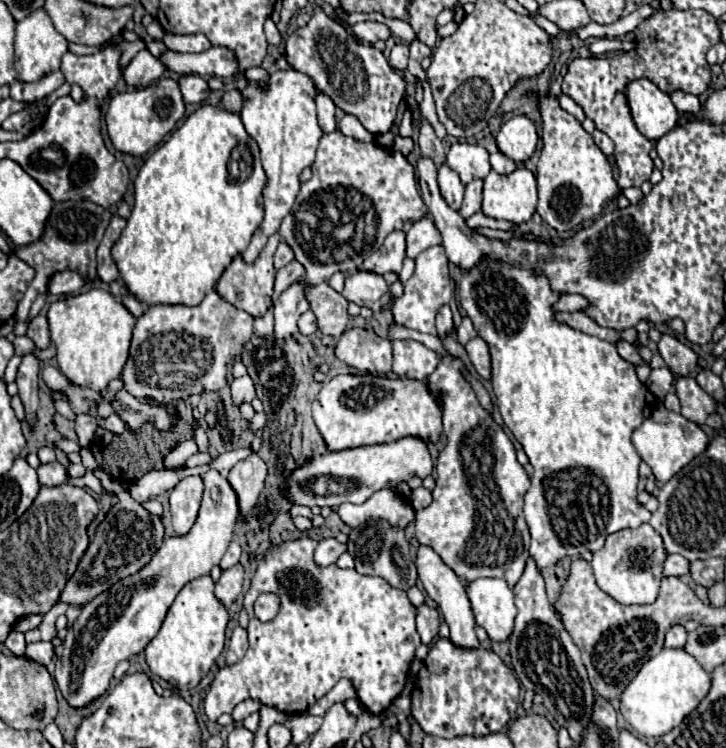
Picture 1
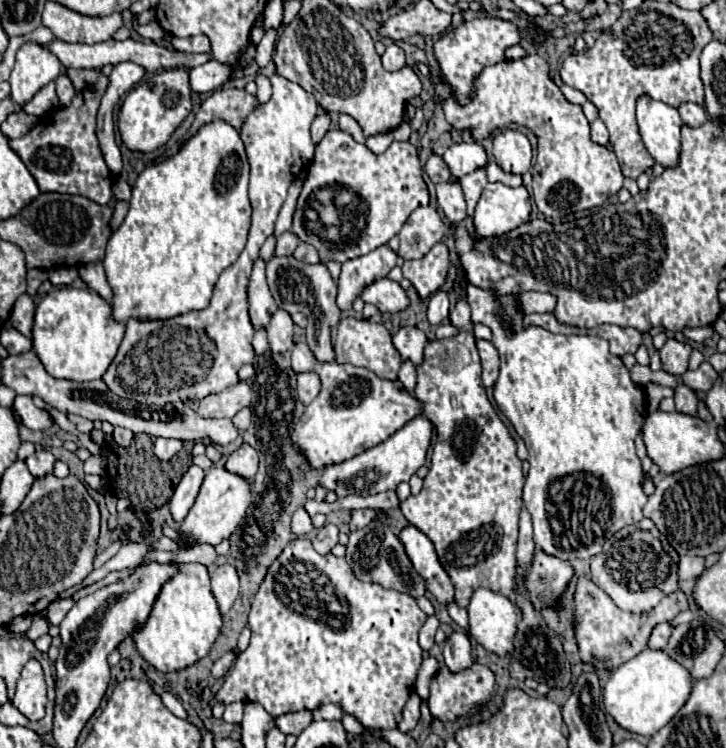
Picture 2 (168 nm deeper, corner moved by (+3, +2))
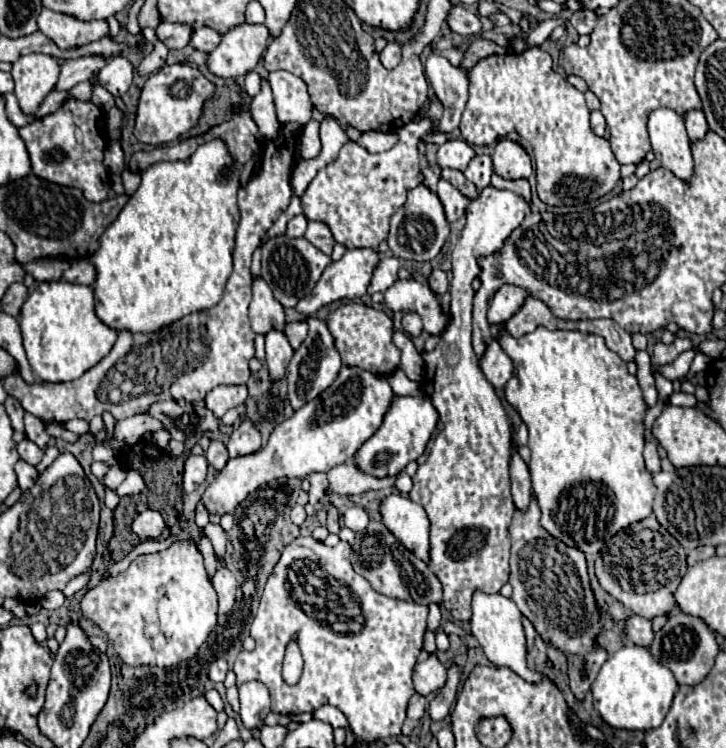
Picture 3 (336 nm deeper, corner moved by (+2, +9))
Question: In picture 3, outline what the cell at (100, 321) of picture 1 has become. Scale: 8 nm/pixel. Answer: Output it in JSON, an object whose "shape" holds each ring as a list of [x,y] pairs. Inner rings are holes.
{"shape":[[[47,281],[41,283],[25,301],[21,309],[21,333],[23,333],[23,347],[27,351],[27,359],[31,363],[31,369],[37,377],[45,381],[73,381],[79,379],[85,371],[95,367],[113,347],[117,339],[117,331],[105,325],[97,313],[95,313],[95,293],[93,287],[87,285],[75,285],[65,281]]]}

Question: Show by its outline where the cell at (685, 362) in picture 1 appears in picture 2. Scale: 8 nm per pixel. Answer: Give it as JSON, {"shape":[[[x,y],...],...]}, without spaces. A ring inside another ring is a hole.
{"shape":[[[670,338],[664,348],[660,350],[660,358],[662,358],[662,370],[668,374],[684,374],[688,370],[688,356],[690,356],[692,348],[690,344],[678,342],[674,338]]]}

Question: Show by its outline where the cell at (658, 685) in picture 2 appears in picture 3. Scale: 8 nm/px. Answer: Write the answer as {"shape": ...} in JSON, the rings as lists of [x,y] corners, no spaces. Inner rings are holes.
{"shape":[[[633,643],[623,645],[615,655],[611,655],[601,667],[597,681],[591,687],[593,703],[599,715],[617,729],[653,729],[659,727],[669,713],[673,695],[677,693],[677,679],[669,667],[661,667],[647,647],[637,647]]]}

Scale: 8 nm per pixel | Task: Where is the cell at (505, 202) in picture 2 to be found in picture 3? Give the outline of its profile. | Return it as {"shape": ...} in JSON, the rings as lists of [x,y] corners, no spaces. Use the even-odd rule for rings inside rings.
{"shape":[[[493,185],[485,187],[477,199],[473,199],[467,207],[467,223],[465,229],[453,249],[453,279],[451,279],[451,309],[449,323],[441,333],[439,343],[433,351],[421,351],[425,361],[425,375],[419,383],[421,391],[429,395],[433,407],[439,413],[439,421],[443,423],[443,431],[435,437],[433,449],[425,465],[419,465],[419,471],[413,475],[413,489],[409,499],[419,503],[431,521],[431,571],[443,585],[443,603],[451,615],[463,623],[471,619],[471,597],[475,591],[499,593],[501,587],[509,581],[509,523],[515,513],[515,505],[509,491],[509,463],[513,457],[513,427],[511,421],[497,397],[493,385],[485,379],[479,369],[479,359],[471,345],[471,311],[473,311],[473,295],[471,281],[479,275],[477,259],[483,255],[491,255],[501,249],[503,241],[509,233],[521,225],[525,211],[525,199],[521,199],[513,191],[495,189]]]}

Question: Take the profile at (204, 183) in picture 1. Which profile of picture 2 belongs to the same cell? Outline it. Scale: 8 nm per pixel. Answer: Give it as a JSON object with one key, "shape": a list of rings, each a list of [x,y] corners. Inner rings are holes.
{"shape":[[[210,122],[206,126],[200,128],[200,132],[190,138],[186,142],[186,146],[176,152],[172,158],[168,158],[162,164],[152,164],[148,166],[136,180],[134,188],[132,188],[132,198],[130,198],[130,210],[124,218],[124,222],[114,230],[114,234],[108,240],[106,246],[106,256],[104,256],[104,270],[106,270],[106,278],[108,284],[112,288],[112,318],[116,322],[128,322],[130,318],[136,320],[168,320],[192,310],[202,310],[210,304],[212,298],[212,290],[218,282],[218,276],[222,274],[222,270],[226,270],[228,266],[232,266],[232,262],[236,262],[236,258],[240,256],[240,250],[244,250],[244,242],[248,236],[248,218],[252,214],[250,202],[248,202],[248,158],[246,158],[246,150],[244,144],[240,140],[240,134],[226,122]]]}

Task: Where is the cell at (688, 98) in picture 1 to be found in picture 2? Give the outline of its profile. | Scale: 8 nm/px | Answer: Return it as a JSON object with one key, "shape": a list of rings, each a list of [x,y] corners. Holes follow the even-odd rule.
{"shape":[[[686,102],[686,104],[682,104],[682,106],[678,108],[678,112],[680,112],[680,116],[682,116],[682,122],[684,122],[686,126],[690,126],[690,128],[698,128],[698,126],[702,126],[704,122],[708,122],[708,114],[706,114],[704,108],[698,106],[698,104]]]}

